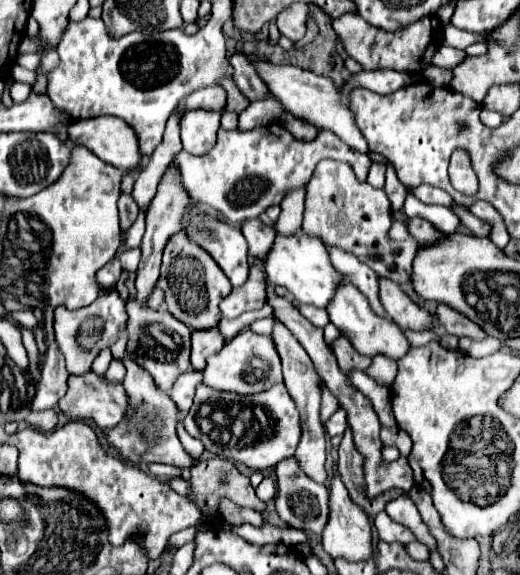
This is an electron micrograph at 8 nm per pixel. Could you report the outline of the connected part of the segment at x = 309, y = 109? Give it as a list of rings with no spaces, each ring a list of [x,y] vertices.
[[[253,60],[253,66],[257,66],[257,74],[261,74],[261,80],[265,82],[265,86],[273,92],[275,98],[281,100],[281,104],[285,106],[287,112],[295,114],[301,120],[305,118],[307,122],[311,122],[323,130],[335,132],[345,144],[367,154],[369,148],[367,148],[367,142],[361,136],[359,128],[353,122],[353,114],[349,110],[349,100],[341,98],[339,88],[329,78],[317,76],[311,70],[303,70],[299,66],[283,66],[283,64],[259,62],[259,60]]]

